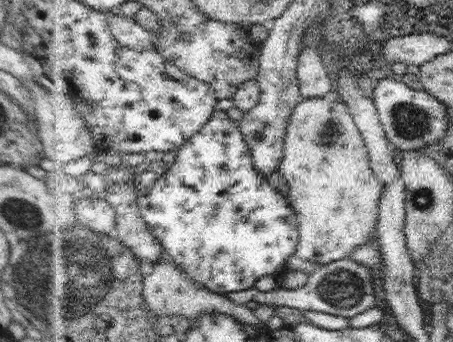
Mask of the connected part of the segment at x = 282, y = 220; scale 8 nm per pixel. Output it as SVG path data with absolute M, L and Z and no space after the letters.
M225 110L215 112L210 124L178 150L176 163L152 187L141 188L138 193L142 215L158 234L165 252L191 278L213 292L228 294L255 288L263 276L287 270L291 256L298 255L301 238L298 210L288 196L283 196L258 172L242 122L233 120Z

